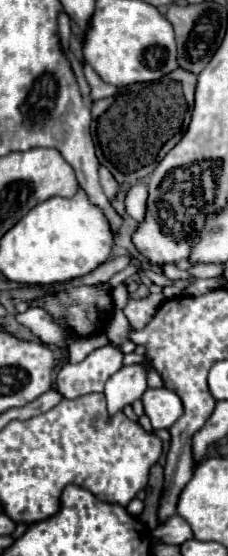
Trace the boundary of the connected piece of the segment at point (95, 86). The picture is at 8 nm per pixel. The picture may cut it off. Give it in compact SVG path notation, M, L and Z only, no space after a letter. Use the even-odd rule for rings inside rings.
M84 64L84 74L86 74L86 80L90 84L90 96L92 96L92 100L102 100L102 98L108 98L108 96L116 94L116 86L106 84L88 64Z

